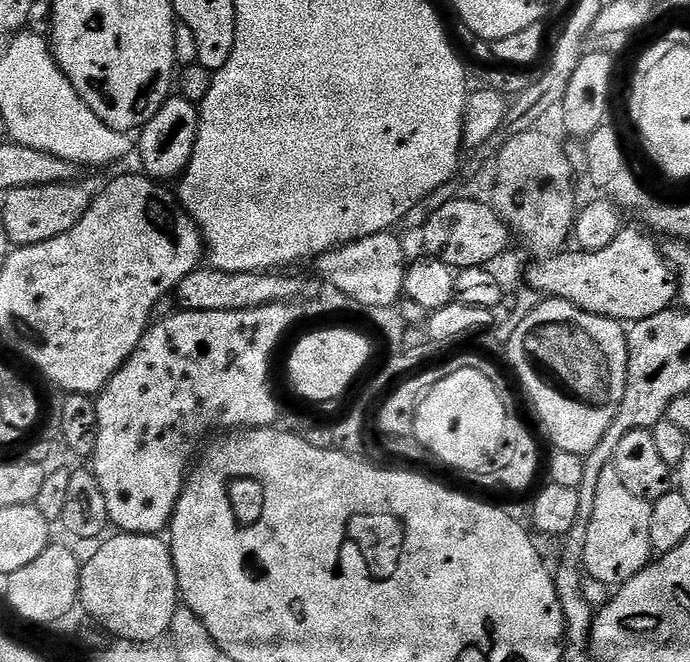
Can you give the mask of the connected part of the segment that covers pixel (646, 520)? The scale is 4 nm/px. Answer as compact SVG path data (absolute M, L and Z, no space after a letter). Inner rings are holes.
M615 463L606 466L598 477L598 490L594 490L594 514L590 514L590 526L586 530L583 571L591 579L609 586L619 586L634 578L654 556L650 542L651 517L652 504L630 494Z

